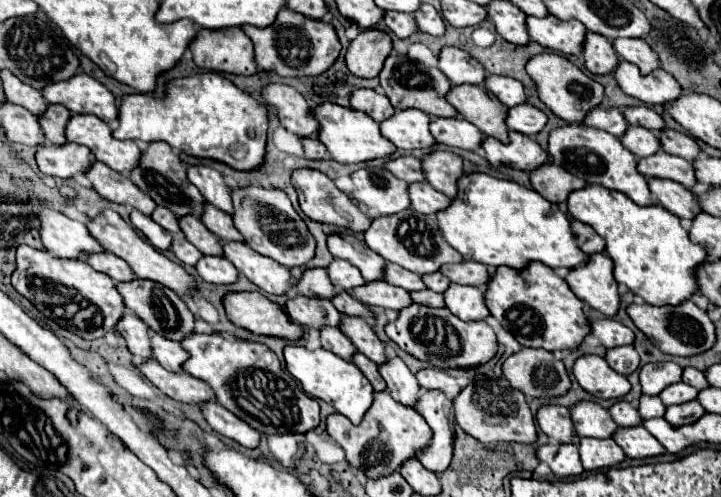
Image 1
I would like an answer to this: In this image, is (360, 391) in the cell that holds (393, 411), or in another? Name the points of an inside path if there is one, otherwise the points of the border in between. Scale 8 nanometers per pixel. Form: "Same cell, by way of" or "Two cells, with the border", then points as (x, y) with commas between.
Two cells, with the border (336, 412), (346, 416), (352, 424), (360, 424), (364, 414), (372, 405), (373, 393), (375, 391)

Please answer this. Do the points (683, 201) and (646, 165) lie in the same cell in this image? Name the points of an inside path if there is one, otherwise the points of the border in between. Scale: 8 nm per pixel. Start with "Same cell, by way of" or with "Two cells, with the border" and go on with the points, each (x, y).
Two cells, with the border (646, 177), (660, 177), (667, 178), (668, 180), (675, 180), (676, 182), (682, 183), (686, 188), (689, 189)

